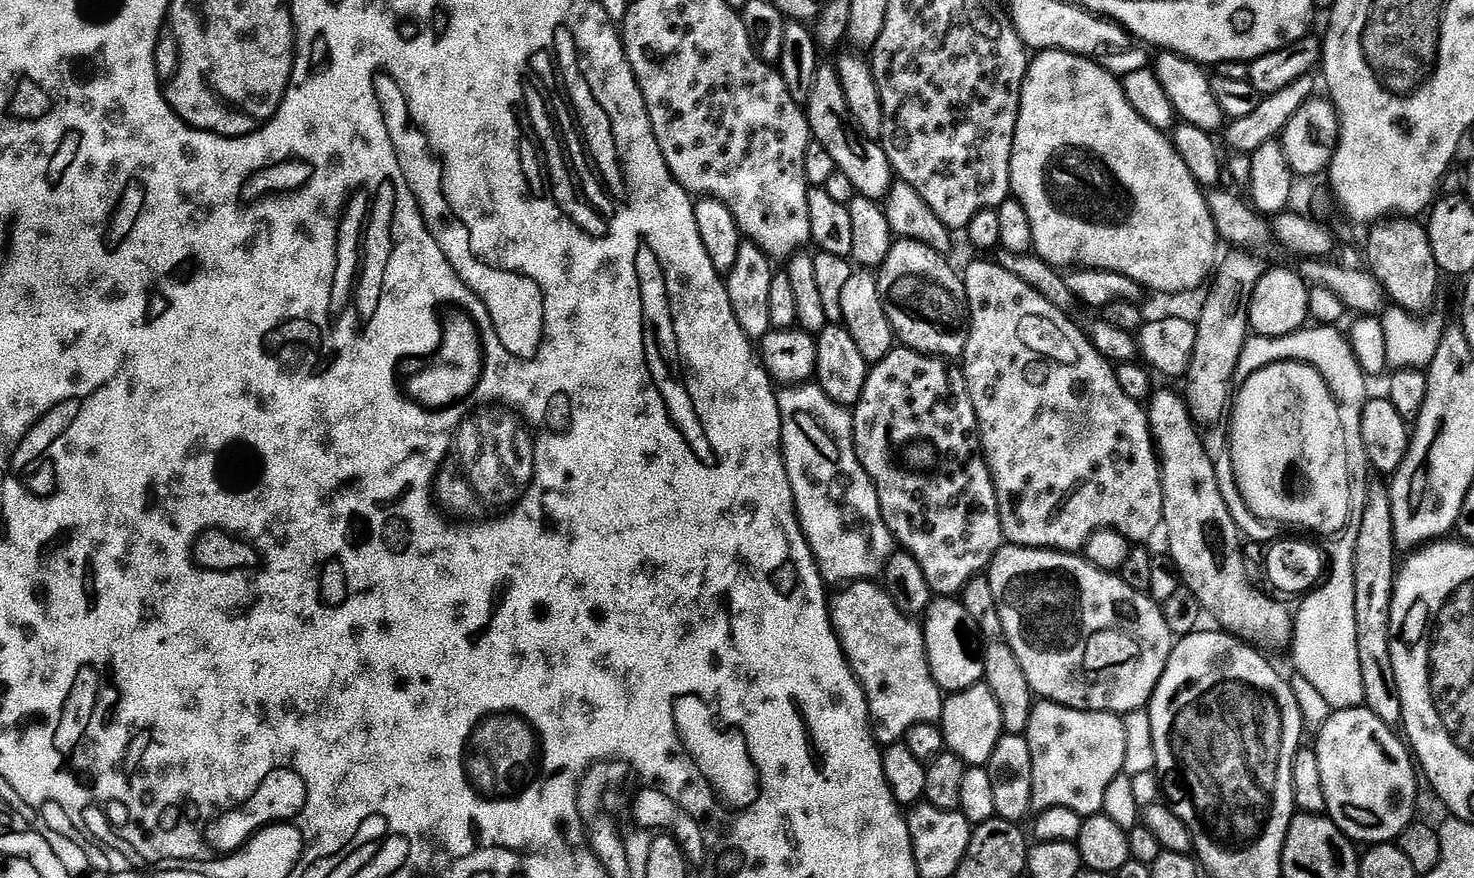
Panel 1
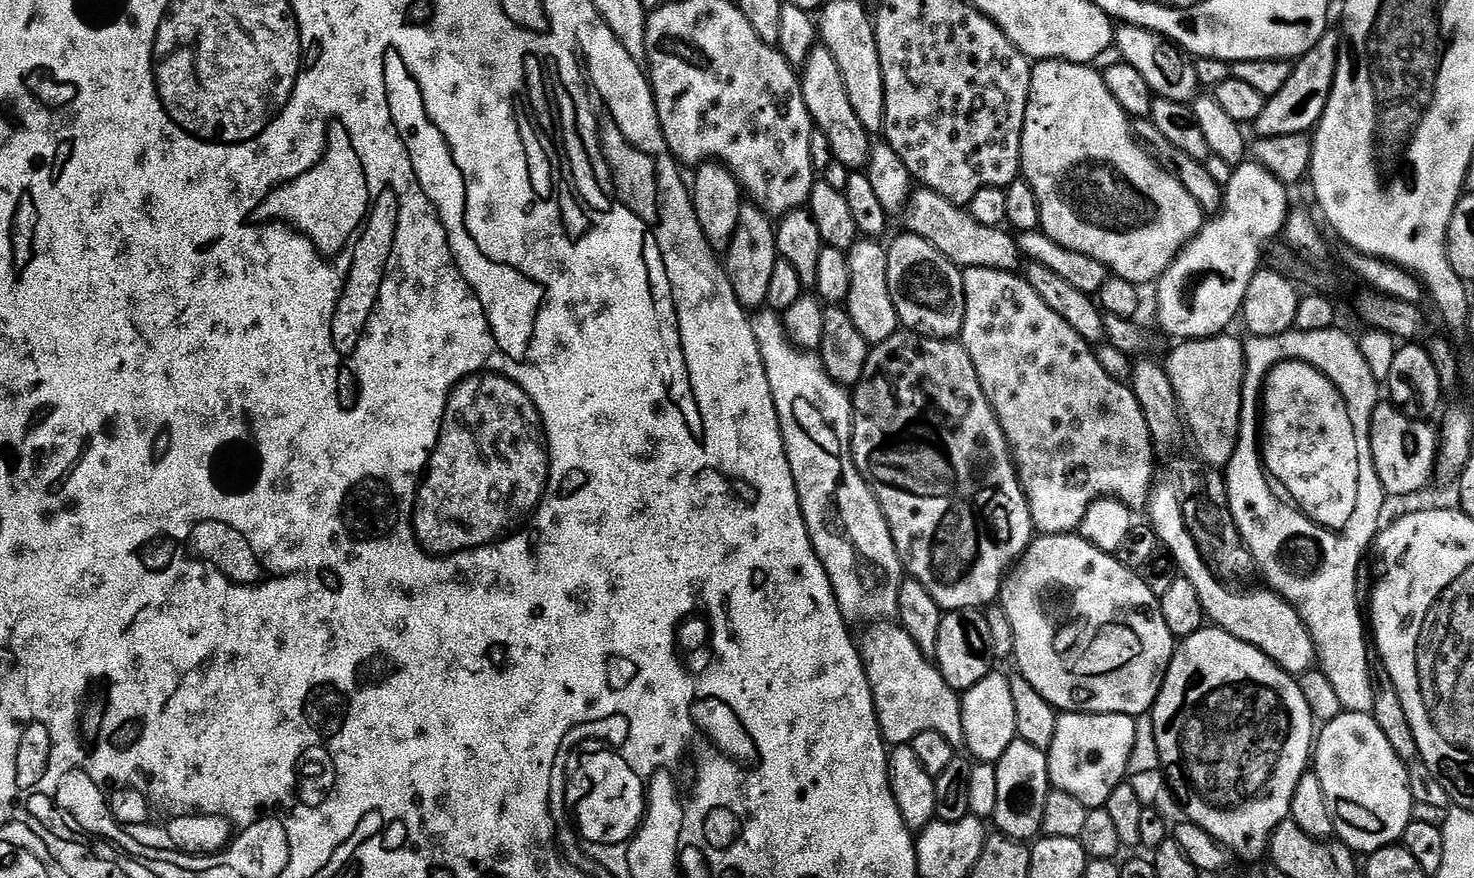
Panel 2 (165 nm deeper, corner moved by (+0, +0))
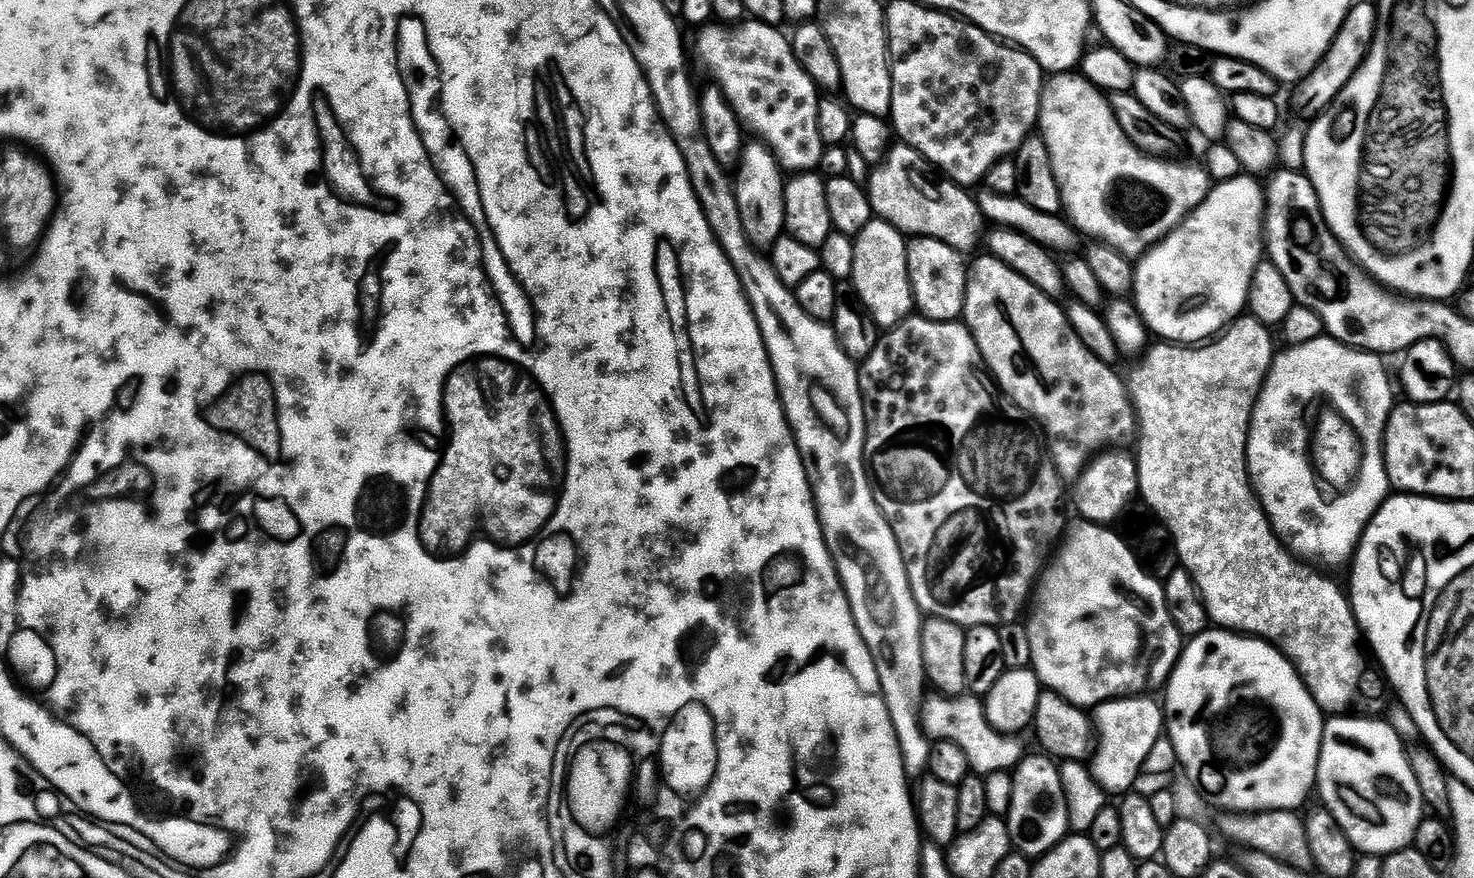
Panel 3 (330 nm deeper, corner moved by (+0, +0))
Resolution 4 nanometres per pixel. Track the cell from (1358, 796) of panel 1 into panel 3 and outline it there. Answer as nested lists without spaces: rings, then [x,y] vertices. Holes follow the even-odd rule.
[[[1332,718],[1325,723],[1316,788],[1318,796],[1320,792],[1324,799],[1323,807],[1333,815],[1353,849],[1360,854],[1365,852],[1368,856],[1383,858],[1392,852],[1400,852],[1415,841],[1418,826],[1426,816],[1426,805],[1399,734],[1380,720],[1368,719],[1372,718]]]

